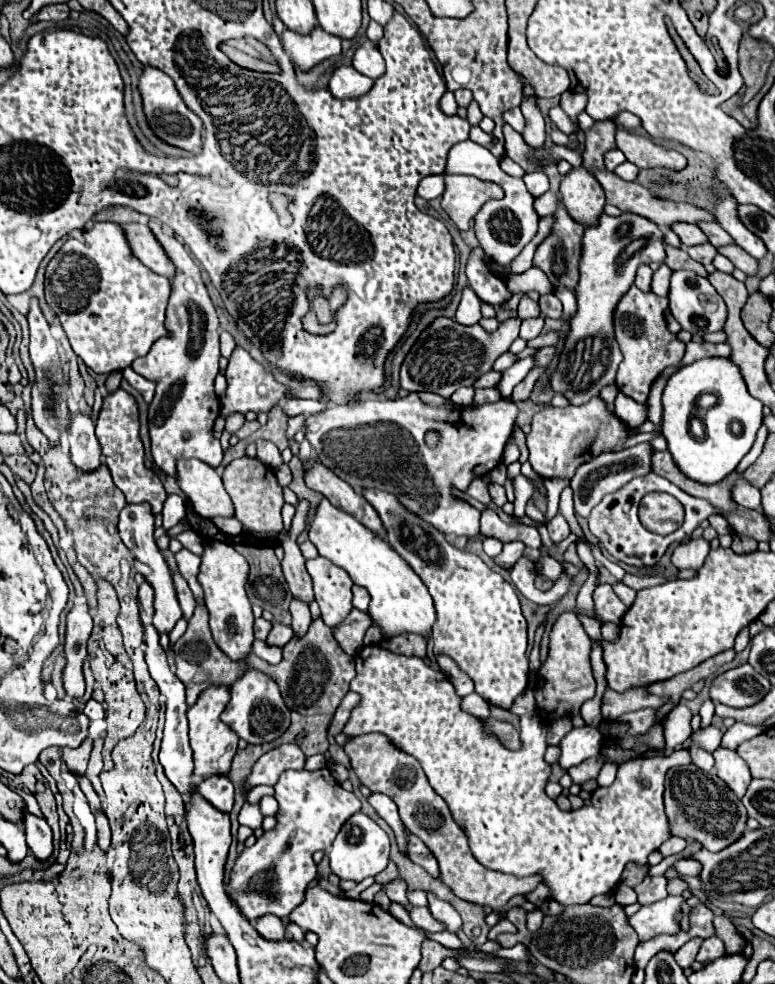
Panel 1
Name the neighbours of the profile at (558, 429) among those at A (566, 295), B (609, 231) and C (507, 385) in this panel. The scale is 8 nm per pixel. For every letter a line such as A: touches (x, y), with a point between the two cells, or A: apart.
A: apart
B: touches (586, 402)
C: apart

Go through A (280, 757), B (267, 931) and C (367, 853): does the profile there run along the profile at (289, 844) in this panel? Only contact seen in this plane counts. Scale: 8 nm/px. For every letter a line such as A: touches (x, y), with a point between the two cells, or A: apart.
A: touches (285, 771)
B: touches (269, 914)
C: touches (341, 827)

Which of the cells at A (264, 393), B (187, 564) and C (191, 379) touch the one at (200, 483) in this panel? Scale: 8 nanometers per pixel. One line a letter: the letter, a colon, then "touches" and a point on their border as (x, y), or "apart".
A: apart
B: apart
C: touches (196, 459)

